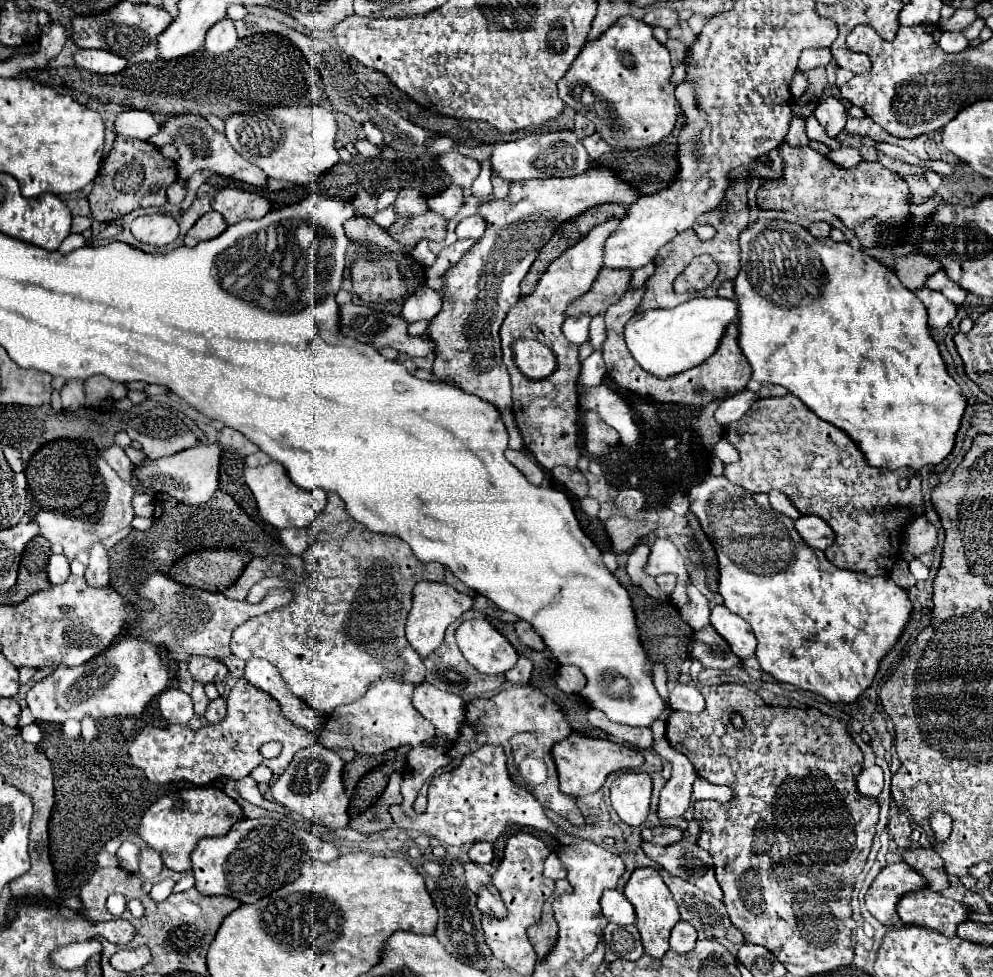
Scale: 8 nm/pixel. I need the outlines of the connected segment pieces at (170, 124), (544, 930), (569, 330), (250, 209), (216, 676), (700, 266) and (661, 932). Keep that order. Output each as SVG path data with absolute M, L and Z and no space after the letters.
M184 113L184 117L166 117L166 121L160 123L160 133L152 135L148 141L156 147L162 147L168 143L176 145L176 149L180 153L180 163L178 163L180 173L178 175L184 179L188 179L198 169L212 169L218 175L232 177L232 179L238 179L238 181L244 181L244 183L250 183L256 187L266 185L266 175L256 165L252 165L250 161L240 157L232 149L232 145L228 143L226 135L216 131L214 127L210 127L210 123L200 115L186 115Z
M548 899L542 909L540 925L532 925L528 929L528 937L530 937L530 943L536 951L538 961L548 957L548 953L552 951L552 945L556 943L556 933L558 933L558 925L552 917L552 899Z
M580 315L580 317L566 317L562 333L564 337L574 343L574 345L582 345L584 341L588 341L588 325L590 325L592 317L588 315Z
M234 187L218 189L212 199L212 209L218 211L228 225L234 225L244 219L260 219L270 211L268 199L258 193L248 193Z
M190 657L188 659L188 671L194 681L208 685L208 683L222 683L228 669L224 663L208 657Z
M700 255L675 279L673 289L676 293L695 293L708 287L718 275L718 267L708 255Z
M646 867L646 869L634 869L634 873L630 875L630 879L628 879L626 887L624 887L624 895L634 905L634 911L636 911L636 927L640 931L640 937L642 937L642 945L644 945L646 955L660 959L668 951L668 935L670 935L670 929L680 921L678 905L674 903L670 889L666 887L666 883L662 881L662 877L658 875L656 869Z

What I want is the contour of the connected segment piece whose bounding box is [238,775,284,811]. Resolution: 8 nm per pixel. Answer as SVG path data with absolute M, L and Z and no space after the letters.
M250 775L238 781L238 791L240 791L240 795L242 795L246 801L250 801L250 803L254 803L254 805L260 805L260 807L266 807L266 809L284 811L284 807L280 807L280 805L276 805L276 803L268 803L268 801L260 795L260 791L258 791L258 787L256 787L256 781L254 781Z

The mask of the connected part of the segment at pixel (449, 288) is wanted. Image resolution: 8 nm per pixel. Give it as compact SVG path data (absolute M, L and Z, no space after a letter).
M588 169L582 175L564 179L516 181L510 185L510 193L504 199L480 205L478 215L486 221L484 237L448 271L448 283L442 295L444 305L432 319L428 333L436 341L434 375L496 405L510 433L510 449L520 451L524 443L512 413L510 373L502 363L500 351L500 325L508 315L508 309L520 299L520 281L526 277L540 249L552 239L554 227L562 221L596 205L632 205L636 199L638 193L616 179L616 173L610 169Z

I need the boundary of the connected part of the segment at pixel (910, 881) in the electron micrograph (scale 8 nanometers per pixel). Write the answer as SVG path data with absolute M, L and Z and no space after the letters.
M892 863L886 865L880 875L874 879L872 887L866 893L866 909L884 925L896 925L896 905L898 901L912 891L920 891L928 887L928 881L912 869L908 863Z

